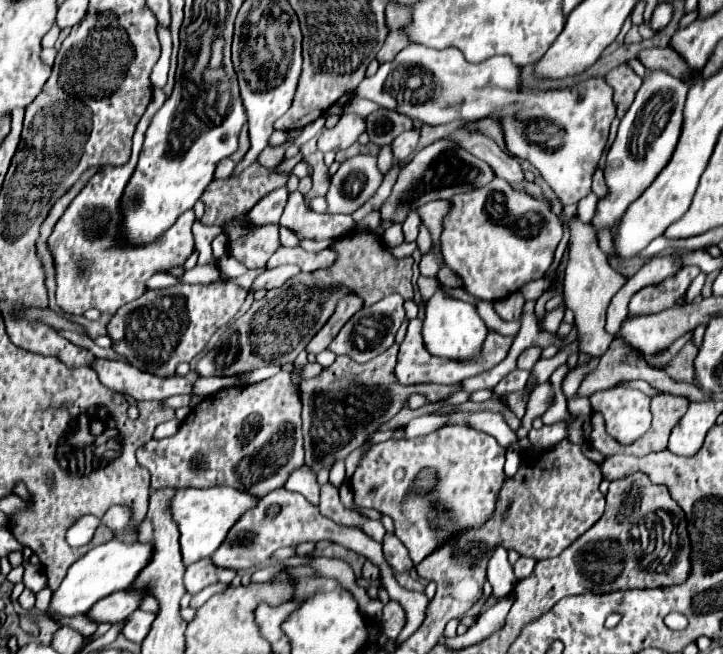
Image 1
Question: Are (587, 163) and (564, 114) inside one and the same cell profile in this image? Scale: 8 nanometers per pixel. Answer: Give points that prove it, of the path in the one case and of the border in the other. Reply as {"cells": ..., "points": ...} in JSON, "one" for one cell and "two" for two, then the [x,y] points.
{"cells":"one","points":[[581,139]]}

